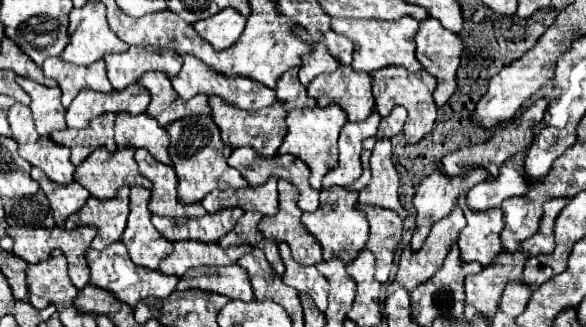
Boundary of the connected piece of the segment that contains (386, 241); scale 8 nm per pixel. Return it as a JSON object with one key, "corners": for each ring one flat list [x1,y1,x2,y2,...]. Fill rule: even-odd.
{"corners":[[361,204,361,208,367,214,367,220,371,226,365,248,375,254,375,260,377,260,375,262,375,278,379,282,387,282,391,266,393,266,395,250,401,242,403,222,391,210,377,208,377,206,363,206,363,204]]}

